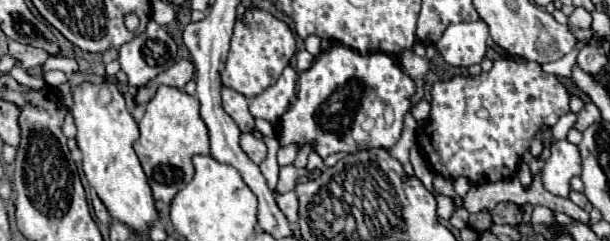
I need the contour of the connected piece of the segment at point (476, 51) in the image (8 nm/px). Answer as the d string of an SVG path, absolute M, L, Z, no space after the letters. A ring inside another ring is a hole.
M483 20L477 22L459 22L451 24L443 36L435 42L439 56L449 66L467 68L479 64L487 52L489 30Z

